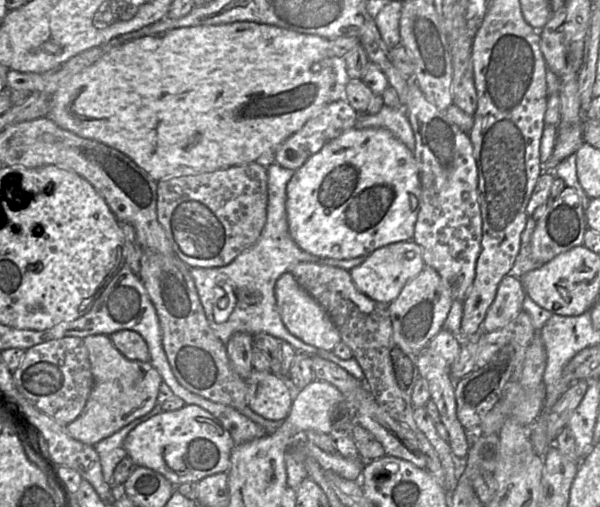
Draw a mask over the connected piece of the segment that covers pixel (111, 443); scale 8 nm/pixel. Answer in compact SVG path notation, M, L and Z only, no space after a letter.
M155 404L146 415L135 419L117 432L93 445L99 456L103 479L110 487L113 485L112 473L116 465L127 456L123 443L128 433L140 423L161 412L163 412L161 406Z

